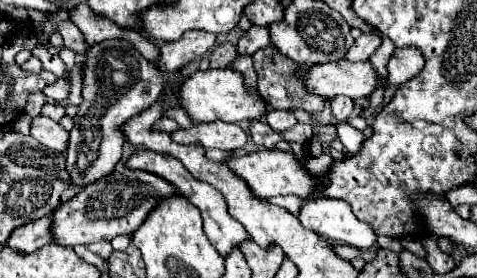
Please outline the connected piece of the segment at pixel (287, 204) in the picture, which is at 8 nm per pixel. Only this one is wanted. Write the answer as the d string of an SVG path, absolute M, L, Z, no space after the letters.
M286 195L286 197L274 197L274 199L268 199L268 203L278 205L278 207L282 207L282 209L290 211L292 215L296 215L296 213L298 213L298 207L300 207L300 203L302 203L302 199L294 199L292 195Z

